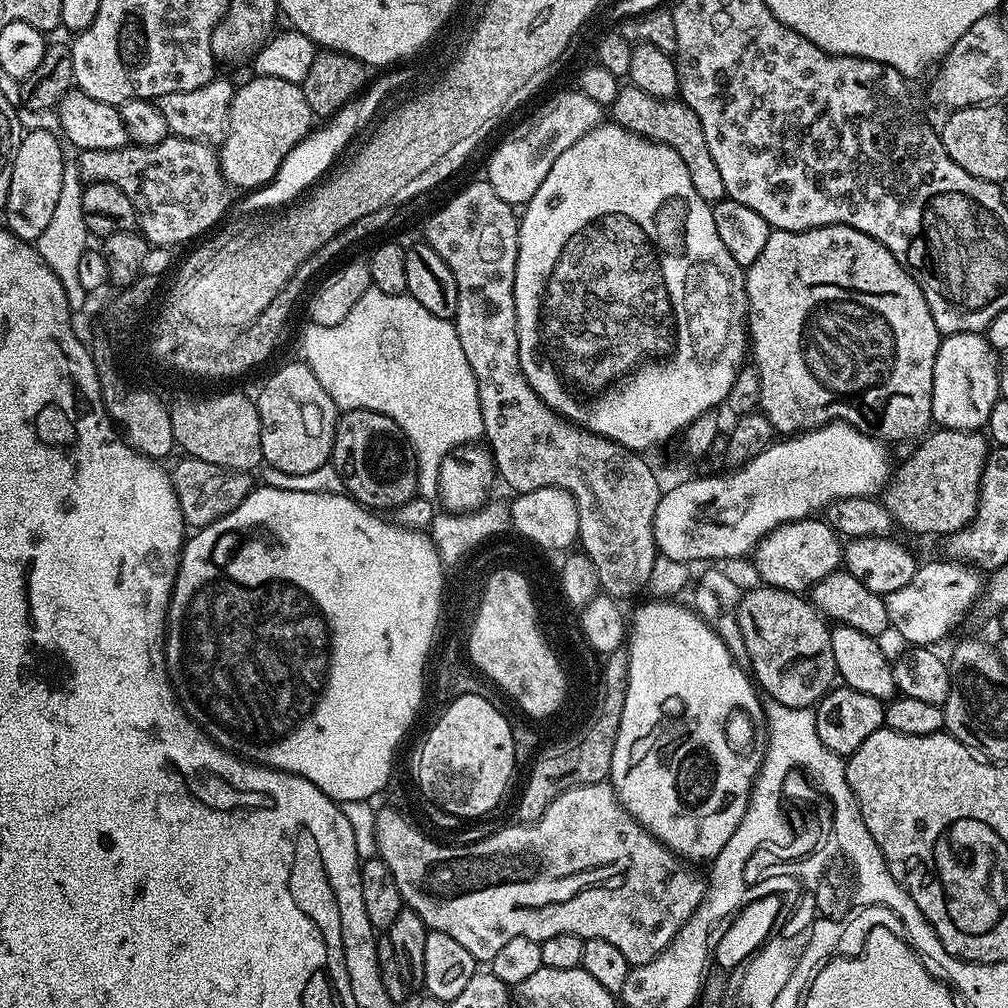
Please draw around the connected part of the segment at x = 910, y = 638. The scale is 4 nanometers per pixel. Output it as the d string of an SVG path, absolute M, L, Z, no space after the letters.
M949 559L932 560L929 564L921 563L916 569L914 578L902 586L902 590L894 590L884 597L888 623L893 629L900 631L900 636L908 646L936 646L936 643L955 626L956 622L967 612L968 607L977 603L982 591L982 580L975 576L975 571L969 570L958 562Z

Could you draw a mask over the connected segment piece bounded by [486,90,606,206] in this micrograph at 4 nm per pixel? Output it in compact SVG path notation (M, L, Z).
M579 90L556 92L533 116L528 116L513 132L504 136L504 141L492 152L488 160L488 185L502 198L502 202L513 206L523 206L542 186L550 166L558 162L562 150L570 150L582 134L591 128L597 128L605 119L605 109L598 102L586 98Z

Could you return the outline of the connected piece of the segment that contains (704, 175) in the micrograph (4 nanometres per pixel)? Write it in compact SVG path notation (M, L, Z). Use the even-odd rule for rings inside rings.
M631 86L621 87L620 93L614 98L610 106L611 123L622 126L639 136L645 136L647 140L656 140L659 144L670 146L670 150L678 150L678 158L686 162L686 170L690 170L690 182L694 182L694 190L702 194L702 198L709 202L717 202L725 199L724 187L722 186L722 173L718 170L717 164L714 163L714 157L710 154L710 146L706 146L706 134L702 134L702 122L694 110L679 98L667 98L648 94L646 90L640 90Z

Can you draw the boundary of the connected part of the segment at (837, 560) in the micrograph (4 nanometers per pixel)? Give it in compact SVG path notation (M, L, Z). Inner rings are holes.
M827 519L791 520L763 536L754 549L755 556L756 572L767 587L804 594L841 567L842 540Z

